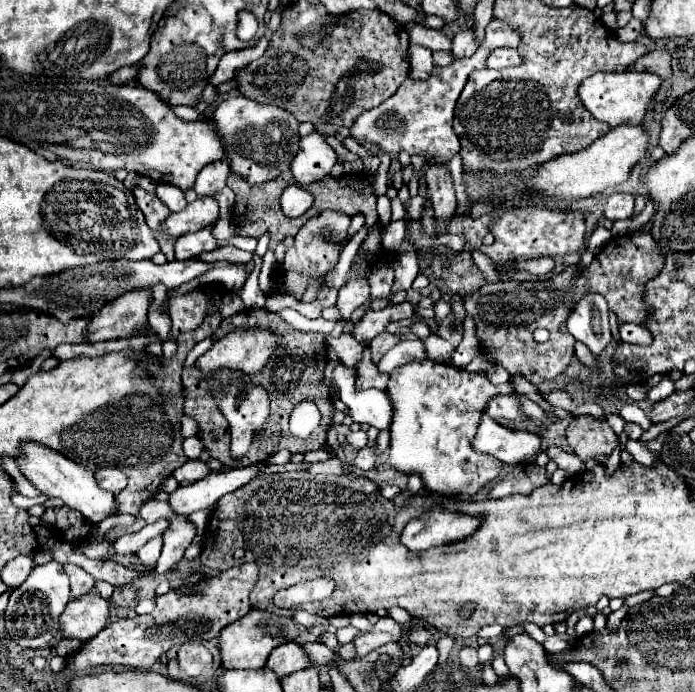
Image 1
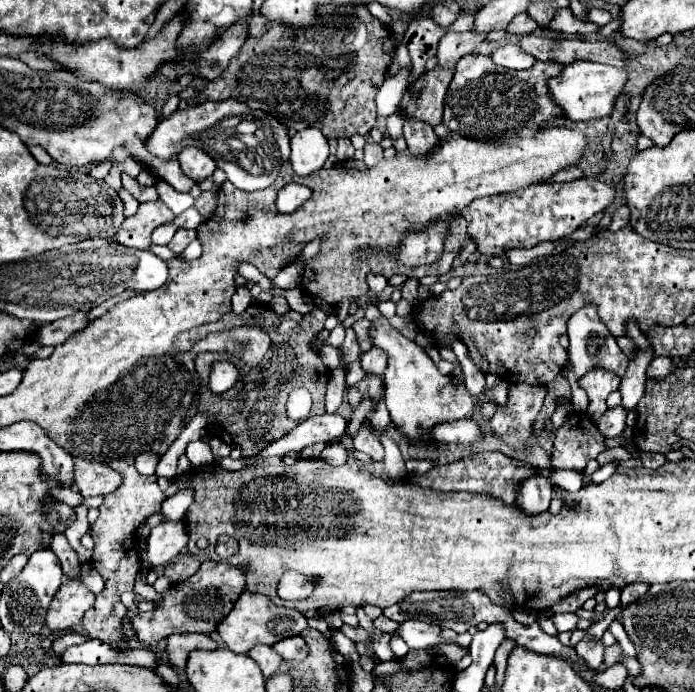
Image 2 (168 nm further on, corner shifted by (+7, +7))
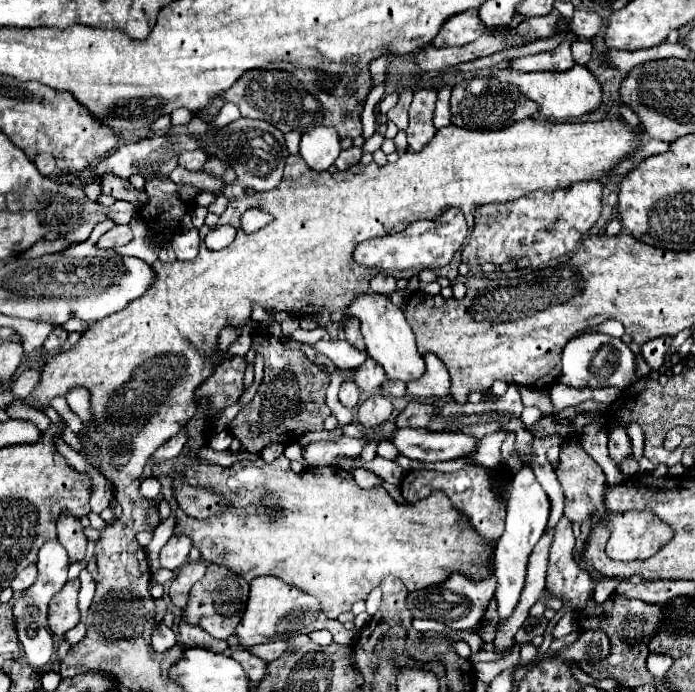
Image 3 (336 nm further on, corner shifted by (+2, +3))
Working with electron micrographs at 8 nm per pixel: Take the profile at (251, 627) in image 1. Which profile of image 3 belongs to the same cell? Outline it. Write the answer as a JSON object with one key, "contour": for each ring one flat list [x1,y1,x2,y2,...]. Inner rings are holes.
{"contour":[[256,577,250,583,250,599,248,599,244,617,236,629,236,637,244,647,250,647,256,643,268,643,276,635,282,635,282,639,290,639,294,635,306,635,316,629,330,631,336,643,346,643,346,645,356,643,356,633,348,631,340,621,326,617,320,601,314,595,298,587,286,585,276,577]]}

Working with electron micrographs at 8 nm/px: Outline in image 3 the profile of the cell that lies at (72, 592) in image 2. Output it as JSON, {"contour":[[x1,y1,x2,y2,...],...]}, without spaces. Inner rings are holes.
{"contour":[[68,581,58,595,48,605,48,627,54,635,62,637,66,631,78,625,80,611,78,611,78,589,80,581]]}

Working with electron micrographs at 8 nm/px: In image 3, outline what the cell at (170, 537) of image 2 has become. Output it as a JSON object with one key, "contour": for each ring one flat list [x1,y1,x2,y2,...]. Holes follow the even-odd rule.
{"contour":[[172,535,160,551,160,565,164,569,172,569,172,571,182,567,188,559,190,549,192,549,192,543,186,535]]}

